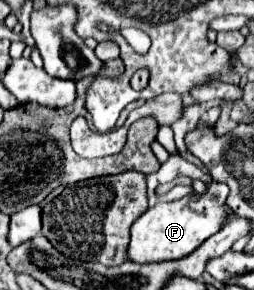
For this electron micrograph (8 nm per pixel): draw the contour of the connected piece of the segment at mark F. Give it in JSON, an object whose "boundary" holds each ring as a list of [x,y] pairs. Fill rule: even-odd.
{"boundary":[[[212,181],[208,185],[206,195],[192,195],[172,203],[158,203],[150,207],[144,215],[140,215],[130,231],[130,245],[128,245],[128,261],[134,263],[154,263],[154,261],[170,261],[182,259],[190,255],[196,247],[200,247],[210,235],[222,229],[226,219],[226,197],[228,185]]]}

